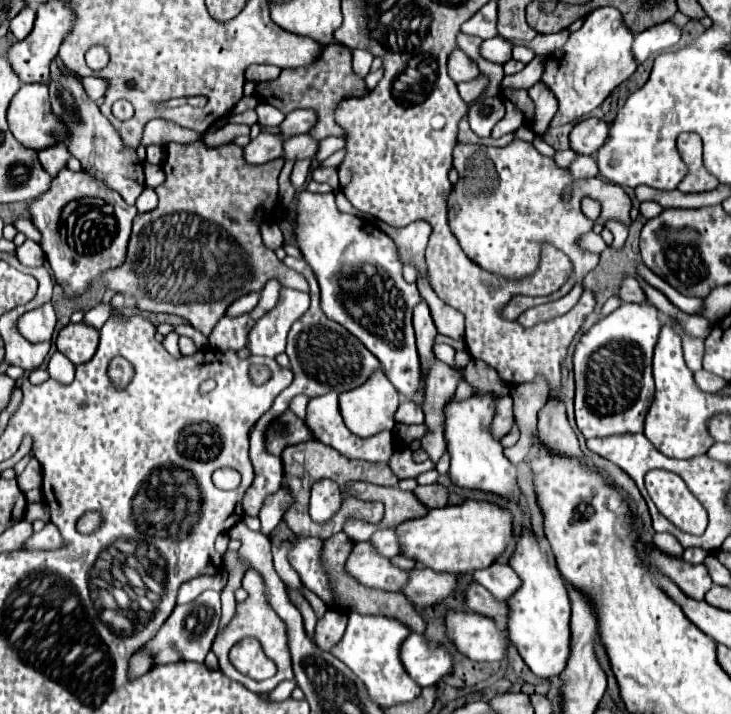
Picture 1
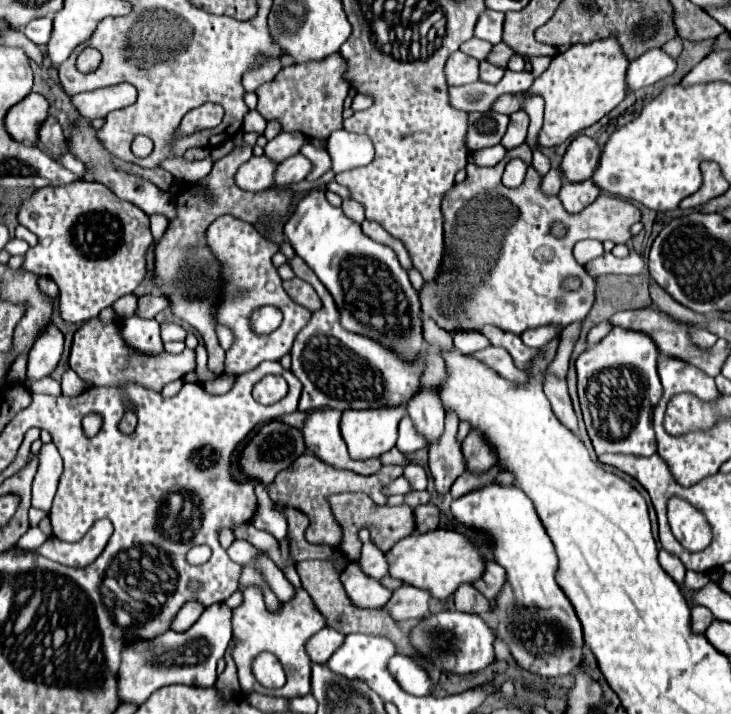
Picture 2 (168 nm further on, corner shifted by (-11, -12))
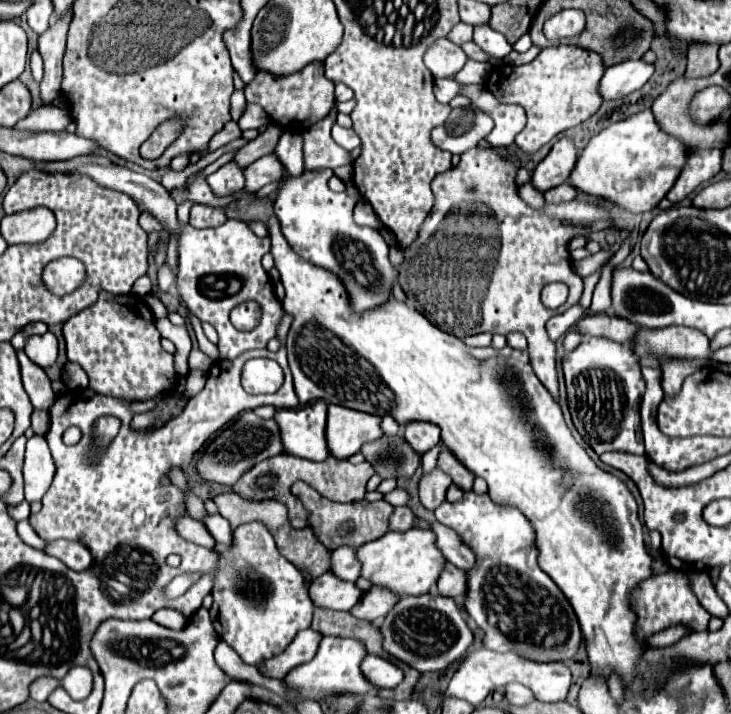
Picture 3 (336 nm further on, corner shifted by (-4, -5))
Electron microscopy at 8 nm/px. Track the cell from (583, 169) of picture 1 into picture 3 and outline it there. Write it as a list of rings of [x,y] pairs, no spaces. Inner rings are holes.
[[[563,183],[559,187],[553,187],[549,191],[543,193],[547,203],[565,203],[565,201],[573,201],[577,195],[577,191],[573,187],[569,187],[569,183]]]

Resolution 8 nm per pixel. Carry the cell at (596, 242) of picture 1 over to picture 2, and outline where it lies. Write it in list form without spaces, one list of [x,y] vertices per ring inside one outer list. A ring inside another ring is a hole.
[[[582,240],[574,246],[574,258],[582,266],[586,266],[594,258],[600,258],[602,254],[604,254],[604,248],[602,248],[602,242],[598,240]]]

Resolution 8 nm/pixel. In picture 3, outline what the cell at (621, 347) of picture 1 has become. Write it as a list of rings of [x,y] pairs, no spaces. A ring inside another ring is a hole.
[[[585,337],[573,353],[563,357],[561,367],[571,419],[583,441],[593,447],[597,455],[607,451],[645,455],[639,421],[639,403],[641,393],[645,391],[645,381],[631,345],[605,341],[603,337]]]

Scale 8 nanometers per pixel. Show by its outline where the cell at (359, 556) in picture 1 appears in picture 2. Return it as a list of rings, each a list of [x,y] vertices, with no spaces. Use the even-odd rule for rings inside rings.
[[[350,562],[340,574],[340,580],[348,590],[350,600],[360,608],[380,608],[392,598],[392,592],[382,586],[380,580],[364,574],[358,562]]]

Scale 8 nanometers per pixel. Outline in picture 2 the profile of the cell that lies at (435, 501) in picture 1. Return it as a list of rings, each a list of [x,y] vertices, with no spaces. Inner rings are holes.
[[[424,504],[416,508],[416,524],[418,524],[418,532],[428,532],[438,528],[440,522],[440,510],[434,504]]]

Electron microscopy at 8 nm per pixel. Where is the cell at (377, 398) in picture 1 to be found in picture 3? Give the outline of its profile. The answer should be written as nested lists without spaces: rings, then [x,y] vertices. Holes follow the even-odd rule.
[[[329,405],[325,427],[329,453],[337,459],[347,459],[355,455],[363,443],[375,441],[383,435],[379,421],[379,417],[373,417],[369,413],[357,413],[355,409]]]

